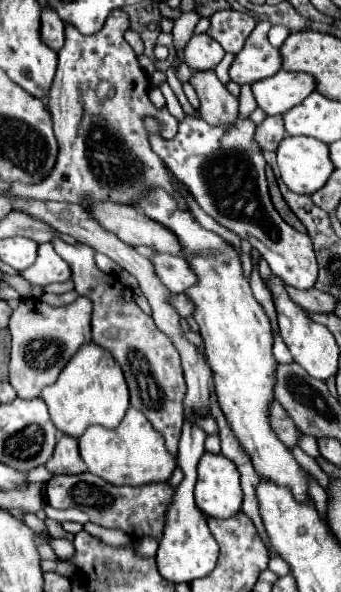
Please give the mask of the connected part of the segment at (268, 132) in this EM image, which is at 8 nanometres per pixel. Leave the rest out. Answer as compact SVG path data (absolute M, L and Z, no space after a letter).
M267 116L259 126L257 126L257 144L261 150L277 150L279 142L285 138L285 126L283 126L283 116Z

